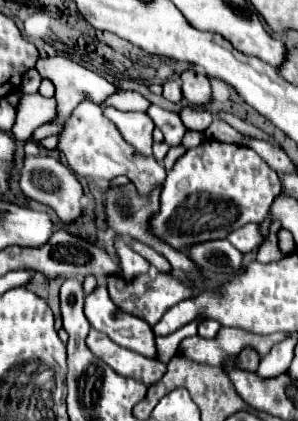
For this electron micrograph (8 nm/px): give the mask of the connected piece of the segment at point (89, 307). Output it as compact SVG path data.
M98 285L86 297L84 313L96 331L102 331L120 347L126 347L150 359L158 357L152 327L143 319L133 315L124 315L122 311L118 311L105 285Z

